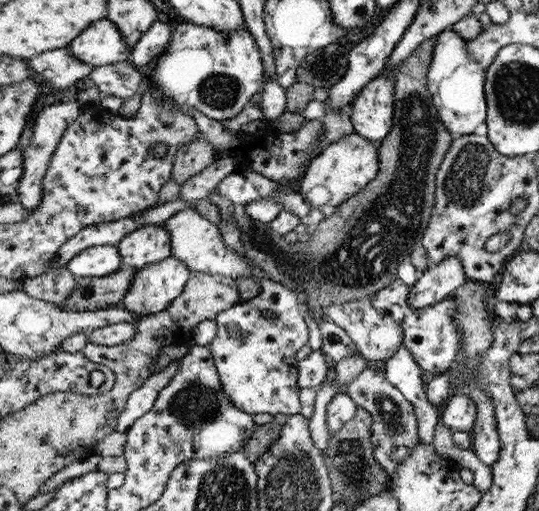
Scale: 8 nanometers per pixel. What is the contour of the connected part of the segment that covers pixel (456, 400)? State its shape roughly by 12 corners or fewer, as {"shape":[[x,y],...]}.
{"shape":[[452,395],[440,420],[451,432],[471,432],[479,409],[467,395]]}

